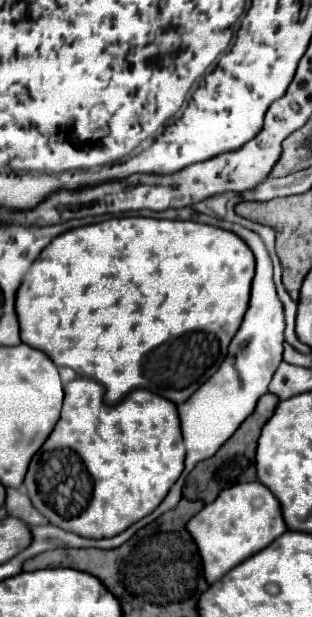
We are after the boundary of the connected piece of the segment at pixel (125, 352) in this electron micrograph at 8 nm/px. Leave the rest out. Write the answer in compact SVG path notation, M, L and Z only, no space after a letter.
M112 218L98 224L82 226L64 232L58 236L48 250L34 260L30 270L26 272L22 286L16 294L16 312L20 322L20 336L22 342L26 342L32 348L42 350L52 358L56 366L68 366L76 374L86 376L90 380L100 382L106 388L104 400L110 404L120 402L124 396L128 396L134 388L146 388L152 390L174 404L182 404L188 400L210 376L214 376L216 368L222 364L228 352L228 344L238 332L242 318L248 310L250 300L250 284L254 278L254 254L246 246L246 242L236 236L234 232L214 228L208 224L198 222L182 222L182 220L156 220L156 218Z

